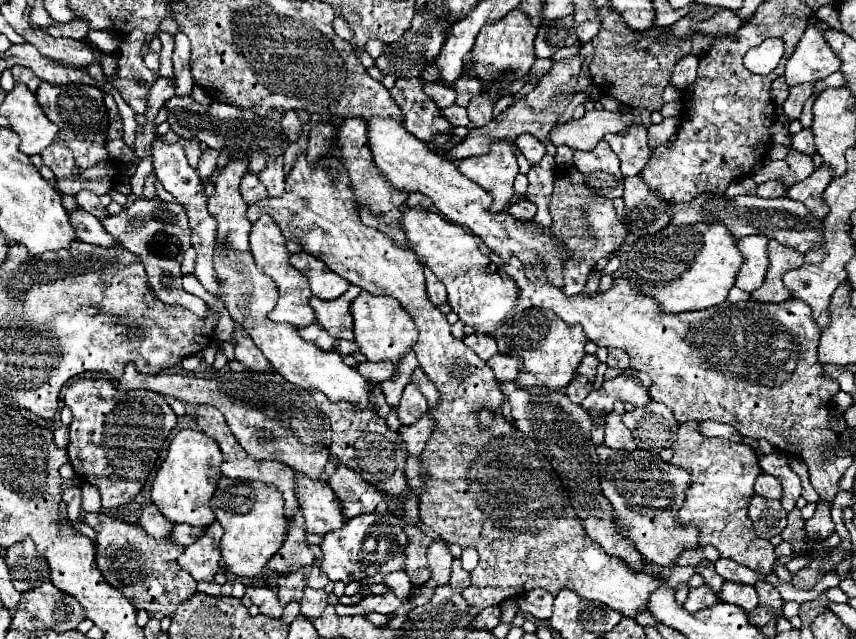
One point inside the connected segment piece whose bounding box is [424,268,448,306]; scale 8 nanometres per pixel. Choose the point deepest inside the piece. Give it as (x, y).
(437, 292)

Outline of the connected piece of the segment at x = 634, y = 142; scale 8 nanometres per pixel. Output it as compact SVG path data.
M630 126L628 136L606 136L606 142L620 158L620 168L624 176L636 176L646 166L650 158L648 136L644 126Z

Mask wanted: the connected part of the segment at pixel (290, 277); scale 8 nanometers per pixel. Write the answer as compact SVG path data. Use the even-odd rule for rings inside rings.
M260 216L260 220L256 220L252 224L252 232L250 232L250 252L256 260L256 266L268 274L276 284L278 284L278 290L280 290L280 300L276 304L276 308L270 312L270 320L272 322L290 322L298 328L304 328L304 326L310 326L314 324L316 316L314 316L314 310L310 308L308 300L312 296L310 292L310 284L308 284L308 278L304 274L300 274L292 264L290 264L290 252L286 250L286 240L278 228L278 224L270 218L270 216Z

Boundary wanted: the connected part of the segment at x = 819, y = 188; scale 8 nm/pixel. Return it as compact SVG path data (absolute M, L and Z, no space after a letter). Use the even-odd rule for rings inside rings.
M822 164L806 180L792 184L788 190L788 198L800 200L802 204L806 204L810 208L810 212L814 212L814 216L824 218L828 214L828 206L822 200L822 192L826 190L826 186L830 184L832 178L834 178L832 168L828 164Z

